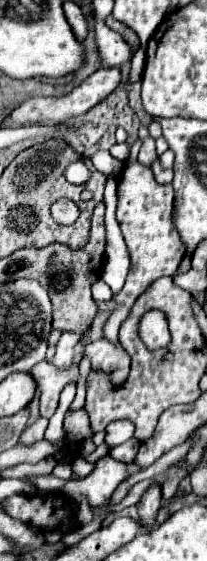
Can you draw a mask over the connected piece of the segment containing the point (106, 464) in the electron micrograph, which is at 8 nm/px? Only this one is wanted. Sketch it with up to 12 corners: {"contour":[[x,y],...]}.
{"contour":[[112,456],[94,464],[90,476],[68,480],[64,492],[86,494],[98,508],[136,472]]}

